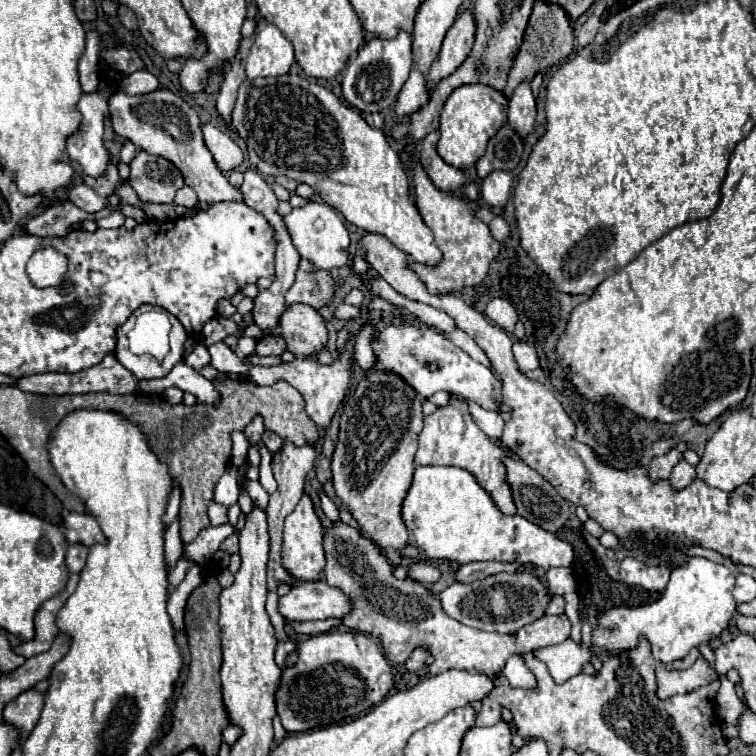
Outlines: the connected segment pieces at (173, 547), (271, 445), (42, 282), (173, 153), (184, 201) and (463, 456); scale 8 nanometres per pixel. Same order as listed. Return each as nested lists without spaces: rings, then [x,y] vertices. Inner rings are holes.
[[[175,520],[165,532],[165,564],[167,564],[167,570],[175,568],[181,554],[183,554],[183,542],[179,538],[179,522]]]
[[[265,430],[265,432],[263,432],[261,442],[263,442],[271,452],[277,452],[277,450],[283,446],[283,438],[281,438],[281,436],[277,436],[277,434],[275,434],[275,432],[271,432],[271,430]]]
[[[53,248],[35,252],[27,262],[27,274],[31,282],[39,288],[61,286],[67,272],[67,258]]]
[[[159,88],[143,96],[127,96],[125,92],[117,90],[109,98],[109,114],[111,114],[113,130],[119,136],[131,140],[141,150],[147,150],[151,154],[163,156],[169,162],[173,162],[181,170],[185,184],[197,192],[201,202],[207,202],[207,204],[243,202],[241,188],[235,188],[229,184],[229,180],[217,168],[211,152],[207,150],[197,112],[183,98],[175,96],[171,90]]]
[[[181,188],[181,190],[175,194],[173,204],[175,204],[175,206],[185,206],[185,208],[197,208],[197,202],[193,202],[193,190]]]
[[[453,394],[451,402],[443,408],[437,408],[435,414],[425,416],[425,426],[419,434],[419,450],[415,454],[417,466],[431,466],[431,464],[445,464],[445,466],[459,466],[475,474],[479,484],[491,492],[495,504],[503,514],[515,514],[515,502],[511,494],[511,486],[507,484],[507,468],[503,458],[517,458],[517,454],[507,448],[505,444],[497,444],[495,438],[489,438],[485,432],[479,430],[475,420],[471,418],[467,402]]]

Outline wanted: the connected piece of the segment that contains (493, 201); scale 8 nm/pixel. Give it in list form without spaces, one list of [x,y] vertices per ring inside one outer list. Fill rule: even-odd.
[[[491,172],[483,182],[481,182],[481,196],[489,206],[503,208],[511,196],[511,186],[513,186],[513,176],[509,172]]]

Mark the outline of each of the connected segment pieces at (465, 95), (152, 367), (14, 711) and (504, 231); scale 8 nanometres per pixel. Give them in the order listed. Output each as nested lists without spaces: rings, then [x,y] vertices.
[[[467,84],[459,86],[445,102],[441,112],[441,138],[437,142],[439,156],[455,166],[455,168],[469,168],[473,166],[487,150],[487,142],[507,124],[507,108],[509,102],[503,92],[487,86],[487,84]]]
[[[137,308],[131,318],[119,326],[117,330],[117,350],[115,350],[115,358],[129,370],[133,372],[137,378],[163,378],[171,372],[171,368],[183,360],[183,344],[187,340],[187,332],[185,328],[181,326],[181,322],[169,314],[169,320],[171,320],[171,326],[173,326],[173,352],[169,352],[163,360],[157,360],[149,354],[143,354],[143,356],[135,356],[133,352],[129,352],[129,346],[127,346],[127,340],[123,340],[123,334],[127,334],[131,330],[131,324],[133,320],[145,312],[147,308]]]
[[[29,688],[27,692],[19,694],[5,706],[3,710],[5,724],[13,726],[19,732],[19,740],[25,740],[39,722],[41,708],[43,708],[43,694]]]
[[[497,214],[497,216],[493,218],[493,222],[489,224],[489,228],[491,228],[491,234],[493,234],[497,240],[505,240],[505,238],[509,236],[509,232],[511,232],[511,226],[509,226],[509,222],[505,220],[503,214]]]

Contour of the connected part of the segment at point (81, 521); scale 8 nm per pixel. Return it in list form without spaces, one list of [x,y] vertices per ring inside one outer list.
[[[71,512],[65,516],[65,538],[69,544],[75,544],[75,542],[81,542],[85,546],[107,544],[107,538],[101,532],[97,520],[91,514],[81,516],[77,512]]]

